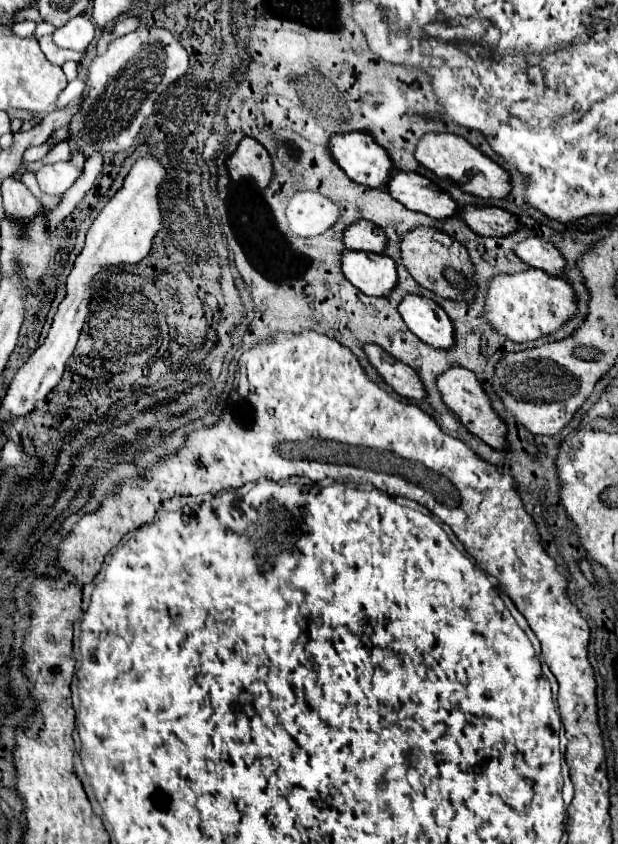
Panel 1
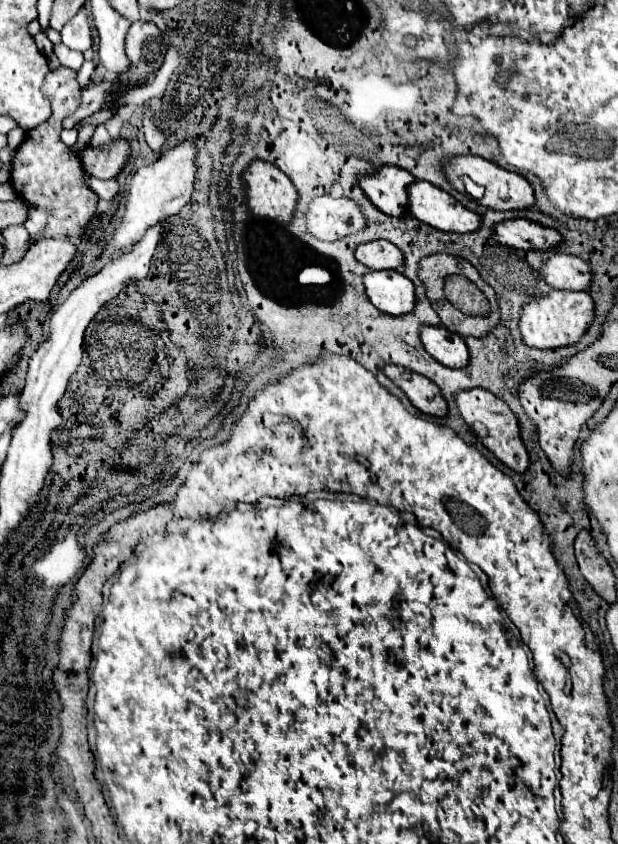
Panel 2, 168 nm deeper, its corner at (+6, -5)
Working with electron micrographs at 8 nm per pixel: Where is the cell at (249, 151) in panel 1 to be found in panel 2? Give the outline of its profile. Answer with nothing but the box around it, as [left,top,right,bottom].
[242,160,296,222]

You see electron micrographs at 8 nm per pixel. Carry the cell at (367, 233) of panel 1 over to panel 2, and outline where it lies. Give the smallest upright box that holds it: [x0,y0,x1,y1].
[356,240,404,270]

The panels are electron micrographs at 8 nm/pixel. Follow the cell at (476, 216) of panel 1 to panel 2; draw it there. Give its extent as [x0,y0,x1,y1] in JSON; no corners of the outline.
[494,218,560,250]

